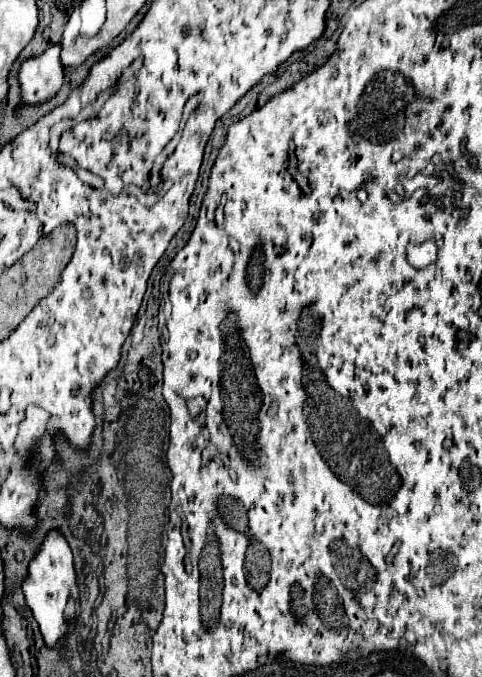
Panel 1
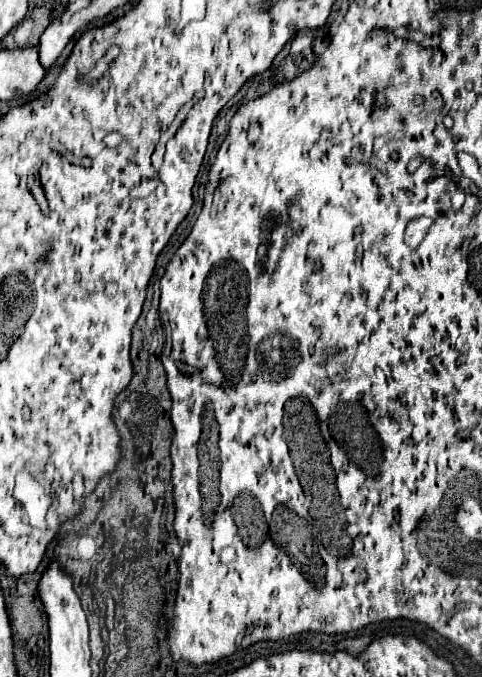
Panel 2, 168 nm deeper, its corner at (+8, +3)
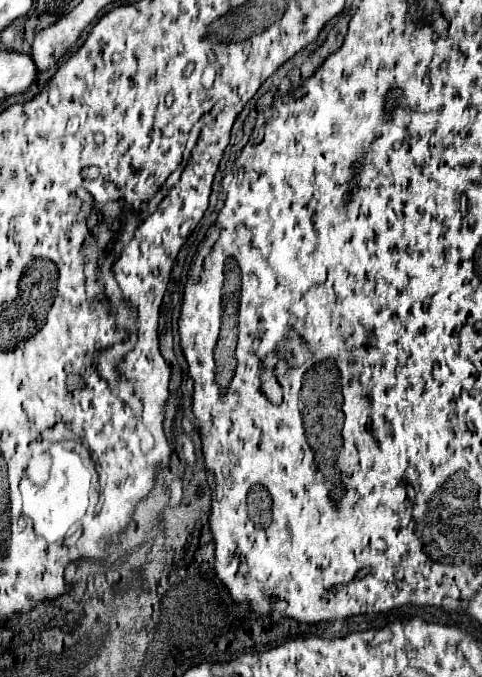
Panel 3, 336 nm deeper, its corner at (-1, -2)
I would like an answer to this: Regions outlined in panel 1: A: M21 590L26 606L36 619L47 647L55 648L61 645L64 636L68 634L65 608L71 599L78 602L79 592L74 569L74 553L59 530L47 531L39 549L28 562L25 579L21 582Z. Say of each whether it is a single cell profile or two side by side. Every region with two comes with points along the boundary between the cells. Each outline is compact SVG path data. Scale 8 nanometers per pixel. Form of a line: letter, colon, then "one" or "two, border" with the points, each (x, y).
A: one

